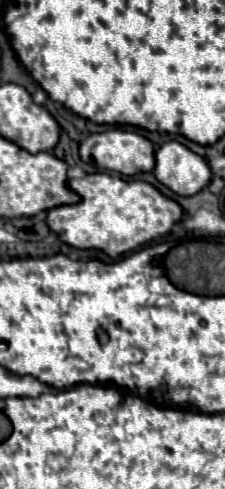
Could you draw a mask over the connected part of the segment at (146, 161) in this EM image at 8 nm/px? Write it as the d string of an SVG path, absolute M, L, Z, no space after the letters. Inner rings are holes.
M109 129L103 133L93 133L87 139L81 141L79 147L79 155L85 163L95 165L99 169L109 169L109 171L117 171L123 175L137 175L137 173L145 173L145 171L153 171L155 167L155 147L153 143L133 131L123 131L123 129Z

